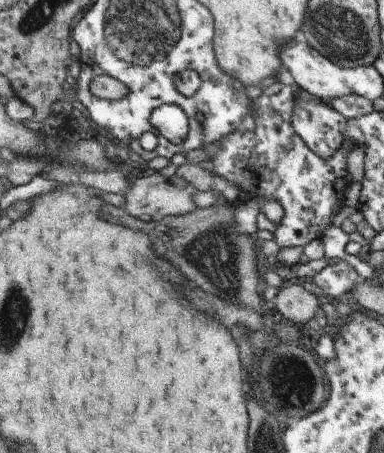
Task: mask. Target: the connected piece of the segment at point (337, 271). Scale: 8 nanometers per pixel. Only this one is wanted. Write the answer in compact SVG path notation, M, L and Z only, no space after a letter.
M338 260L314 276L315 282L326 293L324 300L335 302L343 291L350 291L354 285L360 285L366 278L359 275L354 267L345 260Z

